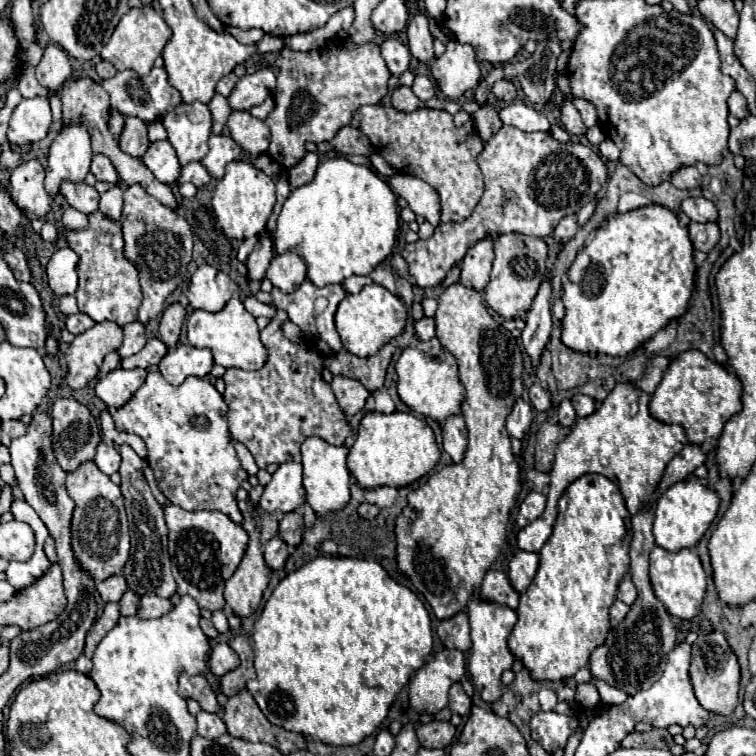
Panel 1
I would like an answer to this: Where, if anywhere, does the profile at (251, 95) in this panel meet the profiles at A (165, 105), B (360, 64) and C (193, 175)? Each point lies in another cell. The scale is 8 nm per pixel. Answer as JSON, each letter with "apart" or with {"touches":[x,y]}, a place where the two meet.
{"A":"apart","B":{"touches":[275,80]},"C":"apart"}

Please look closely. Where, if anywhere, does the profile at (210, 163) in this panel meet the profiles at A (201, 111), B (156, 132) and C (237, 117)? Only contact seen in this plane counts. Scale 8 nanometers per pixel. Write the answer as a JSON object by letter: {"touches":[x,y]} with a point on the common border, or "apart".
{"A":{"touches":[208,147]},"B":"apart","C":{"touches":[229,136]}}

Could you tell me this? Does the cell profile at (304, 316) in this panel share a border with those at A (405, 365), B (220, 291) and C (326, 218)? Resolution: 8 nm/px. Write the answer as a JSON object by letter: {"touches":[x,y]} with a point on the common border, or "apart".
{"A":"apart","B":"apart","C":{"touches":[322,286]}}

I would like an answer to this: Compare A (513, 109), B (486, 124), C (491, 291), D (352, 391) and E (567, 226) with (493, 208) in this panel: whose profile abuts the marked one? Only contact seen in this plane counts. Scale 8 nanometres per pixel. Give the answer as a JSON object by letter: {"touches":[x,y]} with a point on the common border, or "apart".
{"A":{"touches":[524,130]},"B":{"touches":[493,135]},"C":{"touches":[520,232]},"D":"apart","E":{"touches":[561,219]}}

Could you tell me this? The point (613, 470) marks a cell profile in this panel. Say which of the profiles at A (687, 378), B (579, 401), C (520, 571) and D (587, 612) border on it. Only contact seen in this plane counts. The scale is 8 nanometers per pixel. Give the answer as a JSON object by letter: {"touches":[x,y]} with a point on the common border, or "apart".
{"A":{"touches":[664,422]},"B":{"touches":[589,414]},"C":{"touches":[527,550]},"D":{"touches":[573,482]}}

